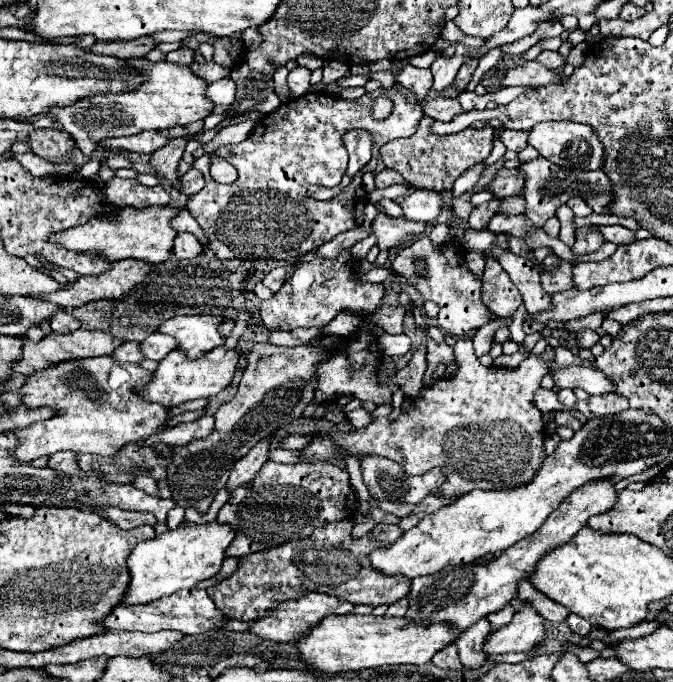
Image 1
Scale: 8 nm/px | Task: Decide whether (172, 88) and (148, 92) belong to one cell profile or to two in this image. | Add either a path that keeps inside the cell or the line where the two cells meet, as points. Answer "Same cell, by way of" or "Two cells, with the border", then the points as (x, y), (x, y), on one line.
Same cell, by way of (159, 87)

